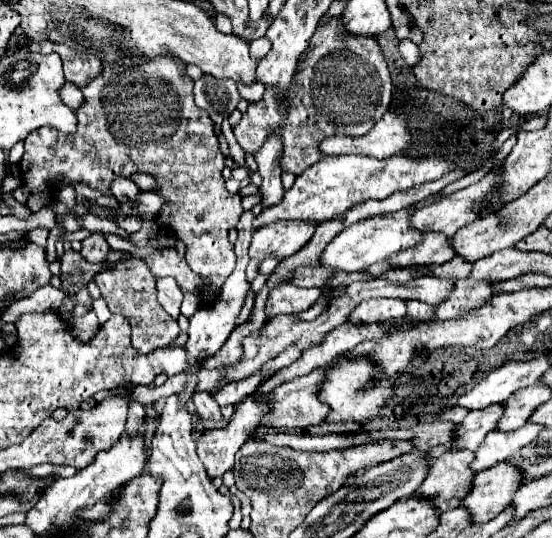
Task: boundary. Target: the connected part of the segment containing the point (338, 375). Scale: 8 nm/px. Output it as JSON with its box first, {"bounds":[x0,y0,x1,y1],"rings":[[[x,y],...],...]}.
{"bounds":[319,359,401,423],"rings":[[[339,359],[339,363],[335,363],[335,369],[329,371],[329,375],[321,387],[321,393],[319,393],[319,397],[331,407],[327,421],[331,421],[331,423],[335,423],[335,421],[365,421],[365,419],[379,415],[381,407],[393,397],[391,385],[401,373],[377,383],[371,391],[363,391],[363,387],[371,381],[373,375],[375,375],[375,367],[373,367],[371,359]]]}

